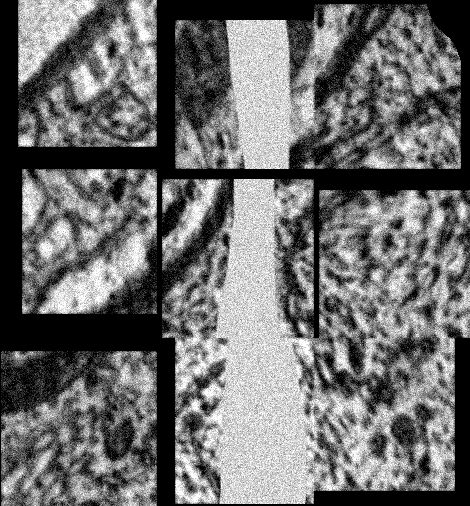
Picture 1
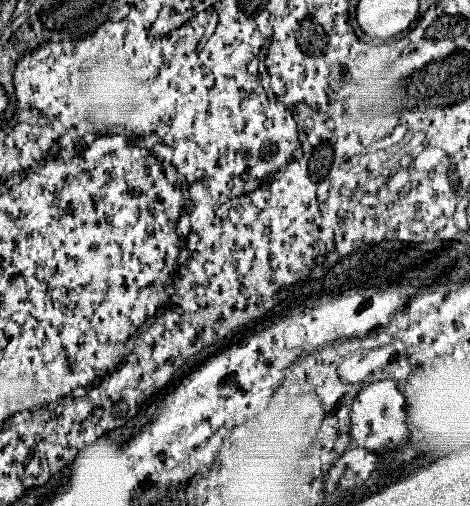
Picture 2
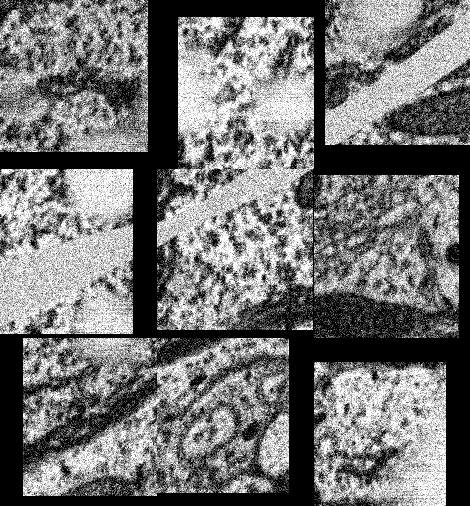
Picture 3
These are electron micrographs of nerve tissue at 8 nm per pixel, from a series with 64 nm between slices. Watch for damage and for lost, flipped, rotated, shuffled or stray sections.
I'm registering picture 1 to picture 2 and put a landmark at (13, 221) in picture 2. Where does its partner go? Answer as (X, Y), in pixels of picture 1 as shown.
(452, 333)

